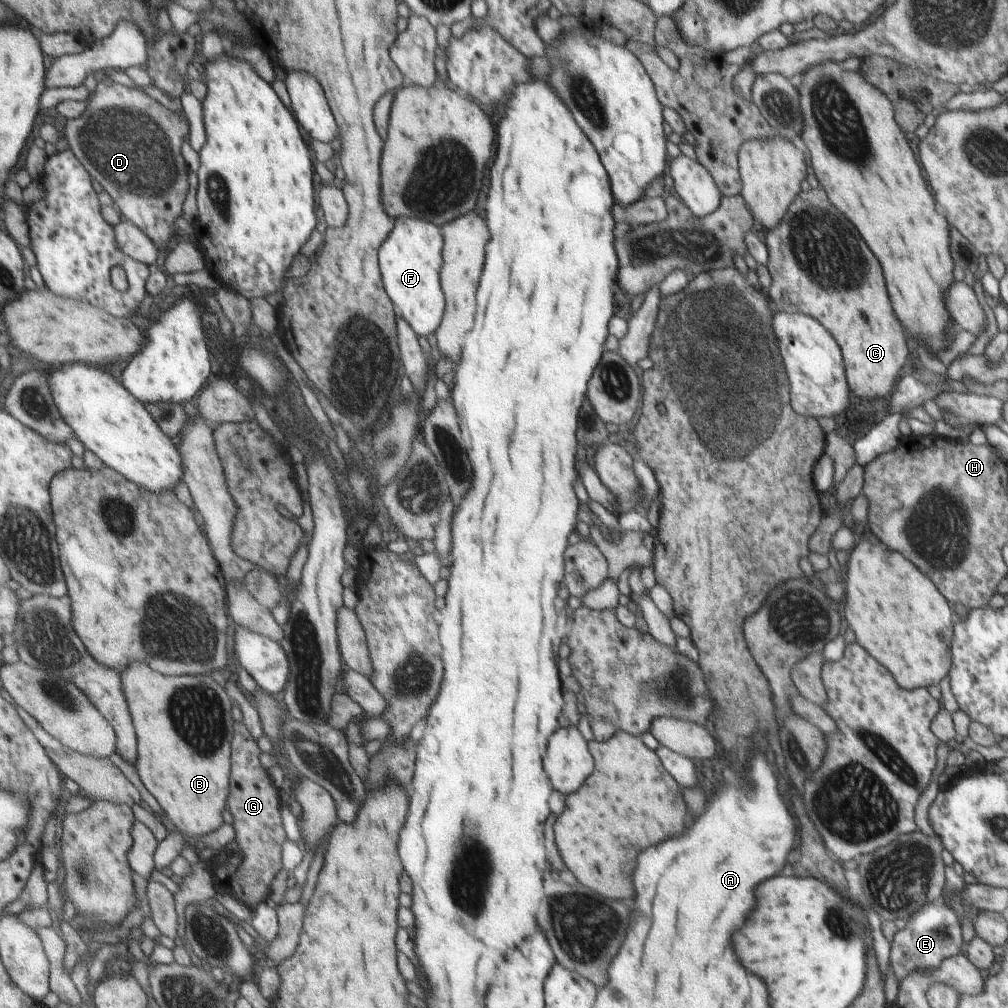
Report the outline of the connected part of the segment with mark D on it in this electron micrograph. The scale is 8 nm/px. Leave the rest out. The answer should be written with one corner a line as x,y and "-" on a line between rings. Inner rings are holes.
105,78
98,83
93,97
87,106
87,112
79,118
68,118
63,125
63,135
69,142
69,148
75,152
77,158
85,165
85,168
91,173
93,179
99,180
102,188
112,197
112,200
116,204
116,210
119,211
122,220
132,221
136,224
157,244
157,246
165,246
167,240
171,240
171,236
175,234
175,220
183,214
183,202
185,202
185,196
187,196
187,190
189,190
189,170
187,168
187,162
185,162
185,152
181,152
183,148
183,142
189,134
189,120
183,112
173,112
169,110
167,106
163,106
157,96
153,96
153,92
149,92
149,88
128,88
121,84

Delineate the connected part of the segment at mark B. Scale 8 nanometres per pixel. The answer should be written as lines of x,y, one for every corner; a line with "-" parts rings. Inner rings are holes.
133,664
133,668
125,668
122,672
124,691
129,701
129,710
132,712
133,722
139,739
139,753
137,754
136,770
140,780
147,791
158,801
167,818
179,832
185,832
191,843
196,843
195,838
203,838
223,826
223,810
228,807
228,796
230,792
230,781
232,780
232,740
234,737
233,704
225,686
219,686
210,675
201,676
163,676
161,672
155,672
151,666
145,664

